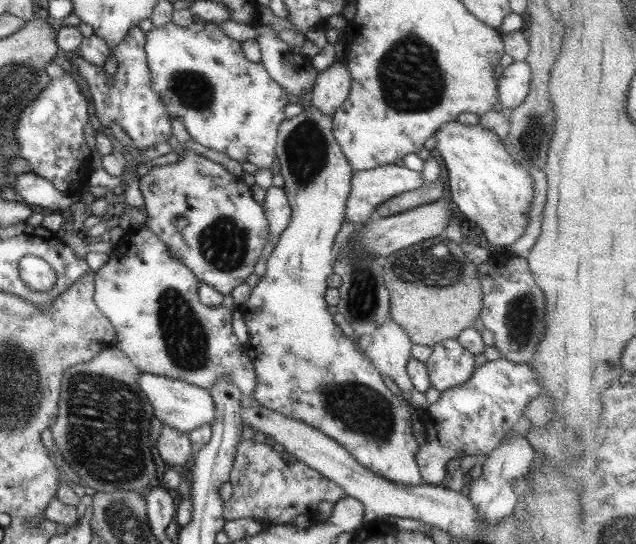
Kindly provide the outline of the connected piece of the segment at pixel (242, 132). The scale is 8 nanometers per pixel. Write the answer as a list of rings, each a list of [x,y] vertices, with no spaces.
[[[196,19],[189,27],[179,27],[171,22],[166,23],[163,27],[153,26],[146,33],[144,50],[146,51],[147,69],[149,69],[149,73],[151,73],[151,89],[159,94],[171,120],[174,117],[178,117],[193,141],[203,145],[203,147],[213,149],[213,151],[217,151],[217,153],[225,153],[229,159],[233,159],[233,161],[237,161],[239,164],[249,162],[253,163],[257,168],[271,167],[271,163],[275,161],[274,147],[277,139],[278,125],[286,119],[285,116],[283,116],[283,107],[285,107],[289,101],[285,93],[283,93],[283,88],[268,76],[263,66],[261,66],[261,63],[247,61],[247,58],[241,52],[239,42],[225,36],[219,29],[218,24]]]

